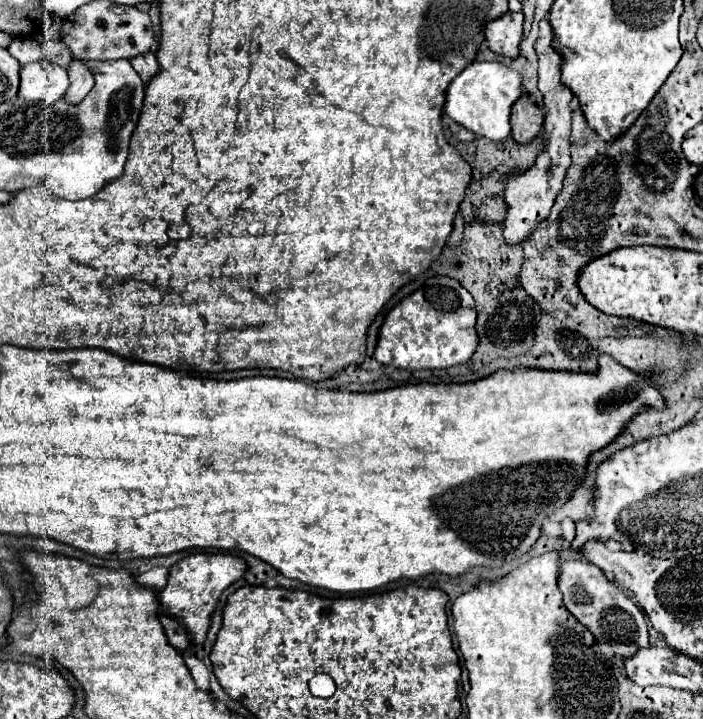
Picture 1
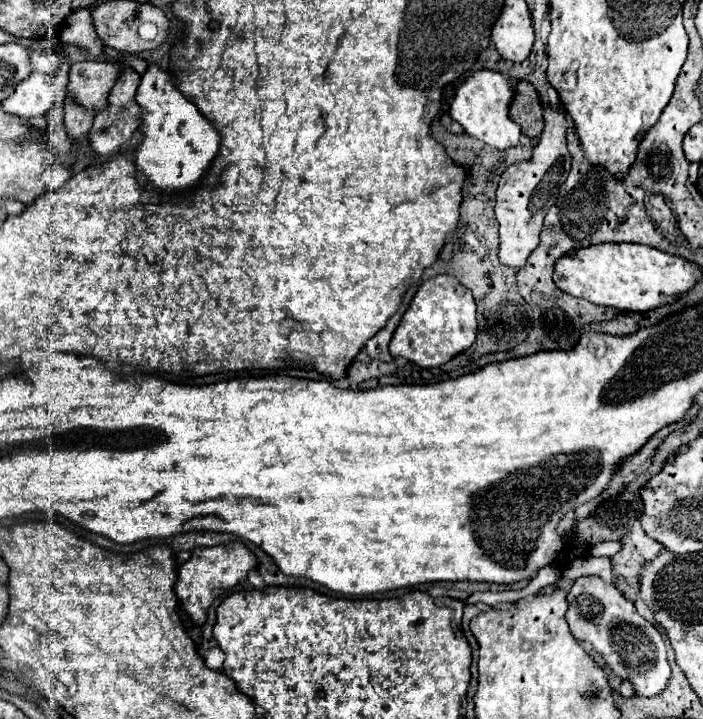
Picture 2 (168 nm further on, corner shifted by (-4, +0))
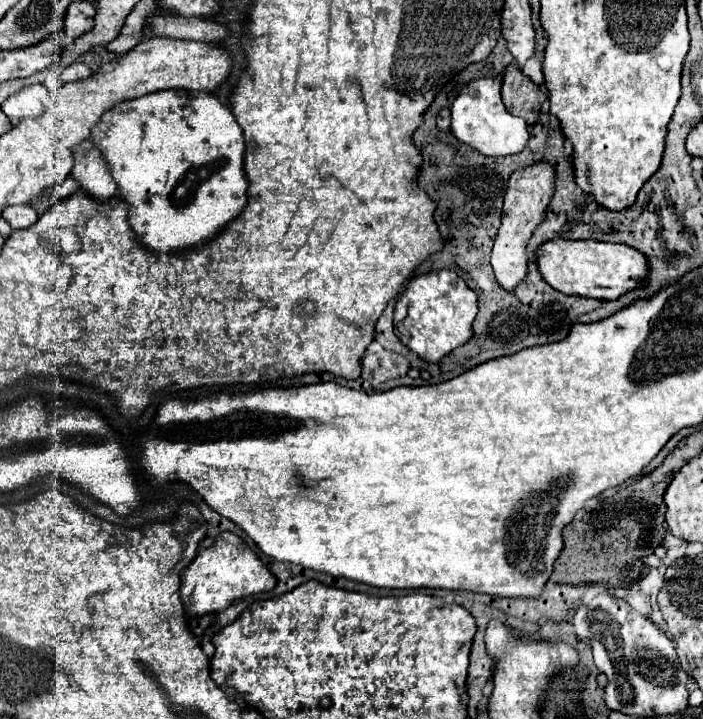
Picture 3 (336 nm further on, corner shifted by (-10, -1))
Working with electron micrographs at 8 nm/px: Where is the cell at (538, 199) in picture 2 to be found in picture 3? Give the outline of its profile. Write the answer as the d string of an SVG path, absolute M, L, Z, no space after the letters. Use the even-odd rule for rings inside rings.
M537 161L531 167L519 169L509 179L509 189L505 193L503 211L501 211L501 227L495 237L495 245L491 251L491 267L495 271L497 283L505 291L515 291L521 279L527 275L527 243L533 235L533 229L543 221L543 213L551 201L555 183L555 169L551 163Z

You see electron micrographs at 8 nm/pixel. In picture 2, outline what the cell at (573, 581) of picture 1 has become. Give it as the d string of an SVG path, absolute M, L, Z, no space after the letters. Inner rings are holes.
M581 576L573 582L569 596L567 624L575 638L589 642L595 652L605 660L607 668L619 678L629 678L639 696L659 694L669 680L667 652L661 632L647 622L635 608L635 604L609 582L599 576Z

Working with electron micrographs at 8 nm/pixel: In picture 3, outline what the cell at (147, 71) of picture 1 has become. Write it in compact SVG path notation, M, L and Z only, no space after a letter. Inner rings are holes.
M167 89L167 91L155 91L149 95L143 95L141 99L129 99L123 101L119 107L109 109L103 119L99 119L93 127L91 127L91 135L89 141L101 149L101 155L109 167L111 177L117 183L117 197L123 199L129 209L129 225L137 235L137 241L145 247L151 249L155 253L165 253L165 255L183 255L187 251L195 251L195 247L203 247L205 243L213 241L217 233L221 233L235 217L239 217L239 213L245 209L247 205L247 187L249 187L249 179L245 175L243 169L243 157L245 157L245 139L243 139L243 129L241 125L235 121L235 115L231 111L231 107L227 107L225 103L221 103L215 95L211 93L191 93L191 95L181 95L177 89Z

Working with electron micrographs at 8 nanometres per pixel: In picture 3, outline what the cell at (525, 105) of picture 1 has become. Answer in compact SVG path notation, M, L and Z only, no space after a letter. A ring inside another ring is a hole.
M517 65L505 67L501 95L507 111L511 115L523 117L529 125L537 121L541 103L547 101L547 93L539 85L535 85L527 75L523 75Z

